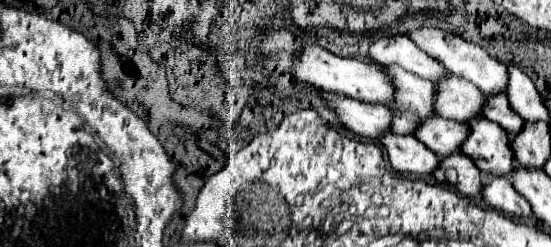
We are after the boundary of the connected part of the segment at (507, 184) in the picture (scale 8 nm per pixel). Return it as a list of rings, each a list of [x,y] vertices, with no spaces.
[[[488,178],[484,184],[484,200],[506,214],[532,216],[530,202],[516,192],[510,178]]]

